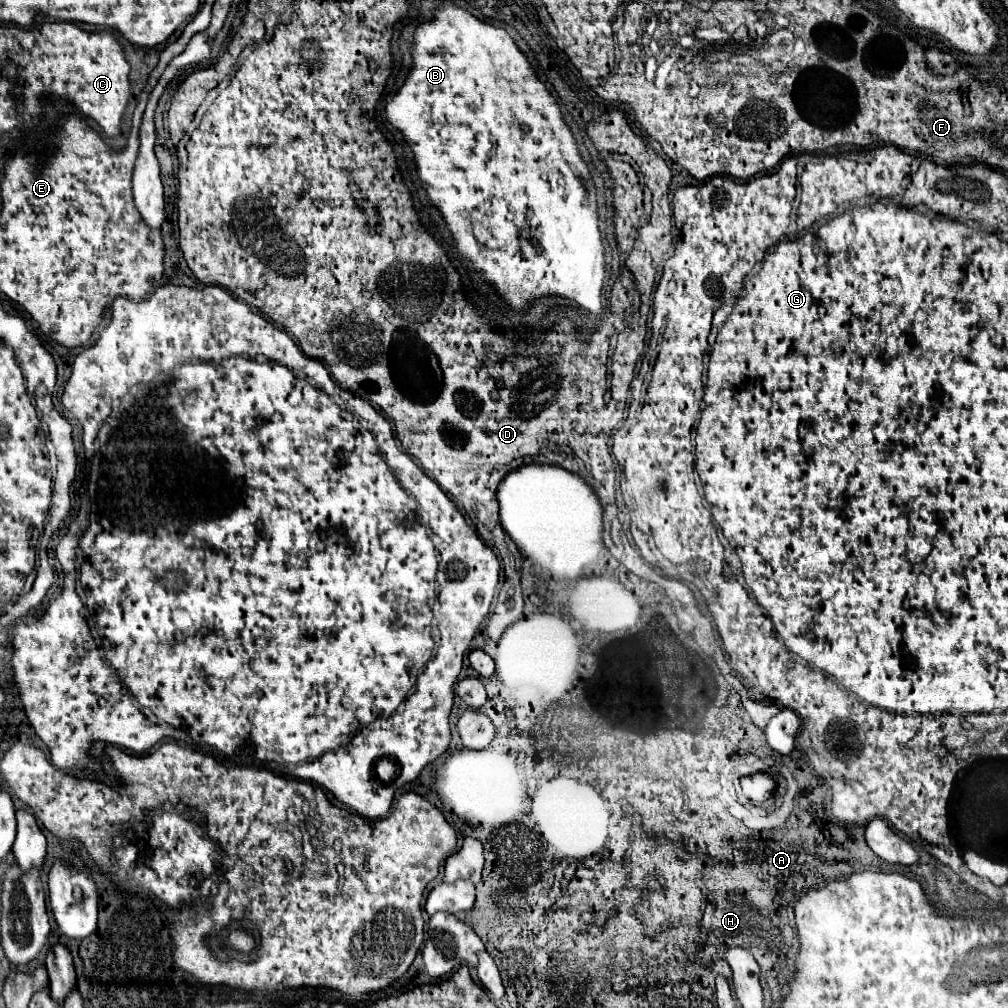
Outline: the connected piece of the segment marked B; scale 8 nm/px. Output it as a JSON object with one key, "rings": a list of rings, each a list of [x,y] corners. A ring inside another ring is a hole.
{"rings":[[[443,2],[435,10],[435,20],[427,22],[427,24],[421,24],[415,30],[411,74],[407,76],[403,88],[395,94],[393,102],[387,104],[385,114],[387,114],[387,120],[397,130],[401,130],[407,144],[415,152],[419,178],[421,178],[421,182],[427,190],[429,200],[441,210],[441,214],[447,222],[447,230],[453,234],[459,252],[463,254],[463,258],[467,258],[473,264],[475,270],[481,272],[483,280],[489,282],[507,304],[511,304],[511,308],[527,310],[527,306],[533,300],[537,300],[541,296],[547,296],[547,294],[557,294],[557,296],[575,300],[577,306],[581,306],[583,310],[589,310],[591,314],[601,312],[601,308],[603,308],[601,306],[601,288],[603,288],[603,280],[605,280],[605,268],[603,268],[605,266],[605,256],[603,256],[603,244],[601,244],[601,234],[599,234],[595,190],[593,190],[593,184],[589,180],[589,168],[577,152],[577,142],[575,142],[569,126],[563,120],[563,114],[561,114],[561,108],[559,108],[557,100],[547,92],[545,84],[535,76],[527,58],[519,52],[519,48],[515,46],[515,42],[509,38],[509,34],[503,28],[495,28],[491,24],[485,24],[485,22],[477,20],[475,16],[471,16],[469,12],[465,12],[463,8],[457,8],[451,2]],[[527,218],[529,218],[529,224],[531,224],[531,230],[533,230],[533,236],[535,236],[535,246],[539,246],[541,252],[543,252],[539,256],[535,256],[533,260],[523,260],[521,254],[519,254],[519,246],[517,246],[519,232],[525,228]]]}

